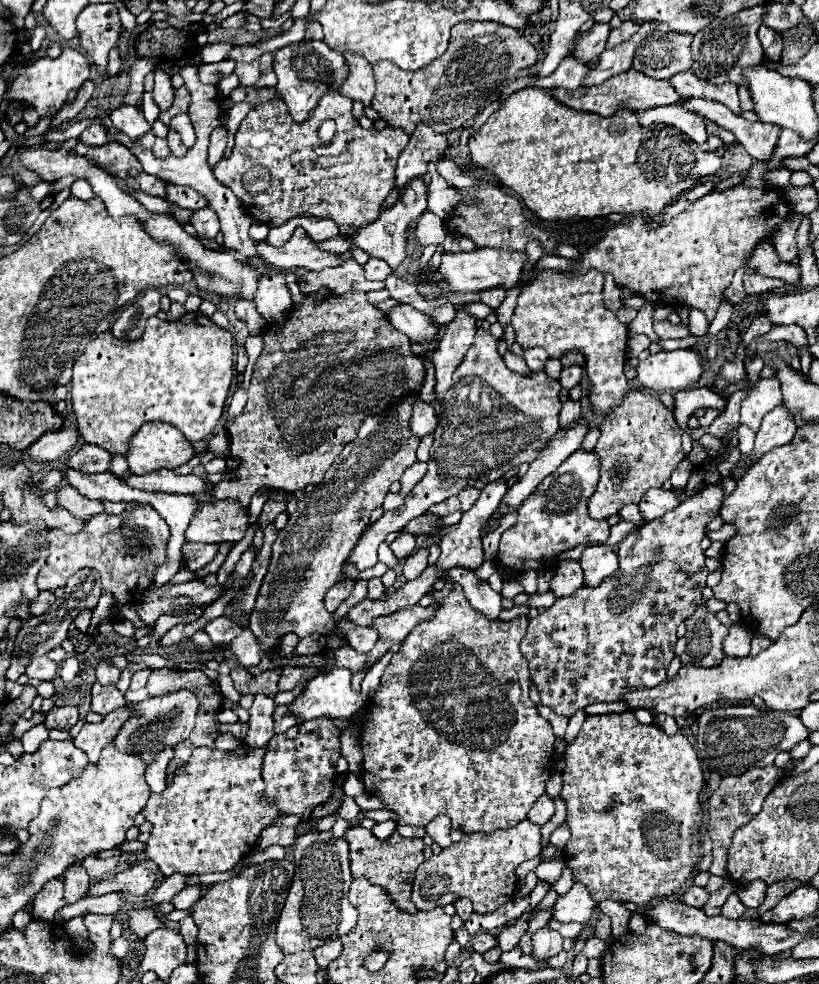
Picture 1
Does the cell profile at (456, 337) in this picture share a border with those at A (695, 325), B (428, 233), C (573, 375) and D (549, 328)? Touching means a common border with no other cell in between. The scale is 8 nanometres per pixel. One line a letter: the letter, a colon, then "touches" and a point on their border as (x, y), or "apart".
A: apart
B: apart
C: apart
D: apart

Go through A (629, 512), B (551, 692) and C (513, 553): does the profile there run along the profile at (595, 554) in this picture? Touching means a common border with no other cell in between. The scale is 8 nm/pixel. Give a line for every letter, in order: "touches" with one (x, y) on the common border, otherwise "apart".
A: apart
B: touches (610, 575)
C: touches (596, 543)

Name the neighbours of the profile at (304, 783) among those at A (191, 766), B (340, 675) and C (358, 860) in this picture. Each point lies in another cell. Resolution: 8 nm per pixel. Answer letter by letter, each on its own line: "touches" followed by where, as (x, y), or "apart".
A: touches (264, 785)
B: touches (315, 717)
C: apart

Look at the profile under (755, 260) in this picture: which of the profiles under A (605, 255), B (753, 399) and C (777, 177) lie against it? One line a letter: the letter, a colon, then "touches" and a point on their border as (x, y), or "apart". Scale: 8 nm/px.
A: touches (755, 248)
B: apart
C: apart

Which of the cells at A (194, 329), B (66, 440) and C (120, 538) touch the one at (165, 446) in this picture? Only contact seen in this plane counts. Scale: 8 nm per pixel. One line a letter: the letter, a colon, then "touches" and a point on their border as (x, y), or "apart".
A: touches (159, 421)
B: apart
C: apart

